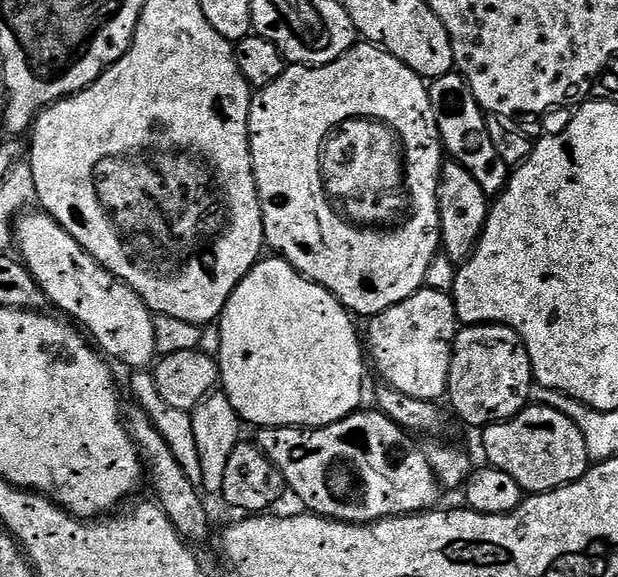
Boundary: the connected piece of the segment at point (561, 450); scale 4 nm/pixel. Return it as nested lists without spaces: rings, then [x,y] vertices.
[[[529,406],[512,420],[489,424],[483,429],[484,456],[489,465],[514,478],[528,494],[549,492],[581,480],[588,472],[590,461],[586,442],[566,414],[553,408]]]

